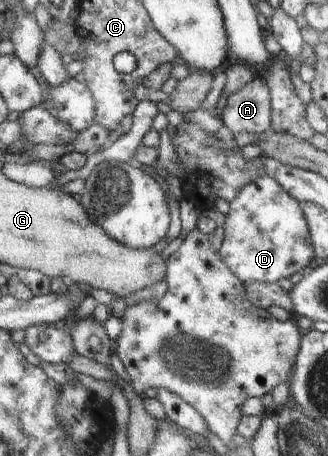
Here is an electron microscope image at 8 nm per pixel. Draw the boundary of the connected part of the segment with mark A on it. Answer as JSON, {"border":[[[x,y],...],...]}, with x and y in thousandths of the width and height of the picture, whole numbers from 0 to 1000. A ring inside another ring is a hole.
{"border":[[[793,167],[723,195],[692,213],[674,259],[707,289],[774,289],[799,294],[820,287],[829,270],[823,197]]]}

